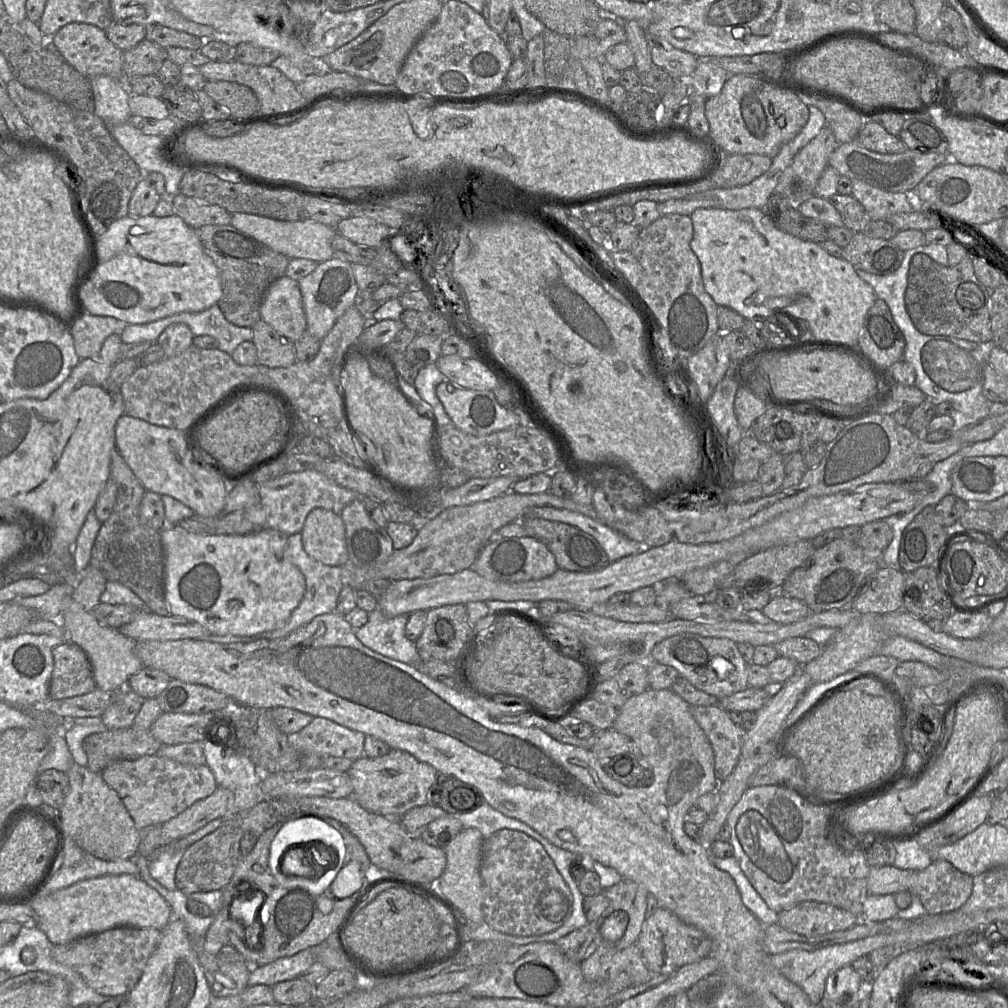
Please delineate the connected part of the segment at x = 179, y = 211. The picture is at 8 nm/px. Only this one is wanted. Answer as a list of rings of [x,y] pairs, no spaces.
[[[181,193],[174,196],[172,203],[175,215],[182,218],[192,228],[231,224],[232,214],[218,205],[203,203]]]

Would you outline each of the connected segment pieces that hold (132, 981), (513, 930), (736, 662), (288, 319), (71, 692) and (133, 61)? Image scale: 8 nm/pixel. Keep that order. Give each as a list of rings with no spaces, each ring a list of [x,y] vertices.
[[[118,927],[67,944],[52,944],[50,954],[57,962],[79,973],[97,993],[111,998],[129,994],[135,987],[160,940],[161,931],[155,928]]]
[[[502,829],[484,840],[480,864],[485,923],[513,936],[538,936],[561,927],[571,916],[573,898],[542,845],[526,834]]]
[[[679,633],[657,643],[651,652],[651,661],[673,667],[694,687],[721,700],[749,687],[748,663],[736,643],[728,638],[703,637],[692,633]]]
[[[284,275],[265,292],[261,319],[293,343],[306,331],[307,321],[298,281]]]
[[[64,642],[52,649],[53,671],[49,685],[49,698],[62,700],[93,691],[96,684],[93,679],[90,662],[85,652],[71,642]]]
[[[147,39],[123,53],[124,80],[156,74],[166,59],[166,49]]]

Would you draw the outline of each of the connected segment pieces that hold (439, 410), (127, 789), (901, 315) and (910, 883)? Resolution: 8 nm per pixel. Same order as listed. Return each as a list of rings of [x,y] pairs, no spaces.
[[[436,364],[427,365],[419,369],[414,387],[421,400],[426,402],[433,411],[439,426],[452,424],[445,408],[436,394],[436,387],[448,379],[437,368]]]
[[[156,754],[113,761],[101,776],[118,794],[139,832],[176,817],[195,802],[212,795],[218,786],[207,764],[182,764]]]
[[[939,244],[922,245],[905,251],[904,259],[899,268],[888,275],[875,275],[864,270],[856,269],[859,277],[867,282],[890,309],[893,320],[904,335],[905,350],[903,358],[914,369],[916,386],[934,404],[950,402],[955,410],[949,414],[956,423],[956,427],[965,427],[976,423],[991,414],[994,402],[983,394],[984,365],[987,361],[986,346],[993,344],[979,344],[944,335],[925,335],[913,324],[907,311],[905,295],[908,287],[908,272],[912,257],[917,253],[927,254],[942,266],[949,266],[946,247]]]
[[[934,860],[922,871],[902,870],[892,866],[870,867],[867,892],[871,895],[895,895],[908,891],[917,895],[929,915],[942,914],[961,908],[969,899],[973,889],[973,877],[957,870],[945,860]]]

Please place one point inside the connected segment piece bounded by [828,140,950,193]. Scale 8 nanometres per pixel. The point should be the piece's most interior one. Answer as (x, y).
(902, 172)

